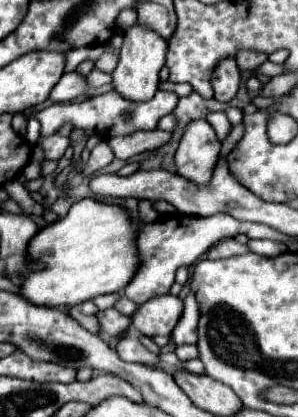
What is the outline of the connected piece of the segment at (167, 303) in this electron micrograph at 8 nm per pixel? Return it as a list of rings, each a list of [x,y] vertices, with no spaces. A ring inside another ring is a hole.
[[[160,295],[138,307],[138,311],[132,315],[132,325],[146,337],[170,335],[180,321],[182,309],[184,303],[180,297]]]

